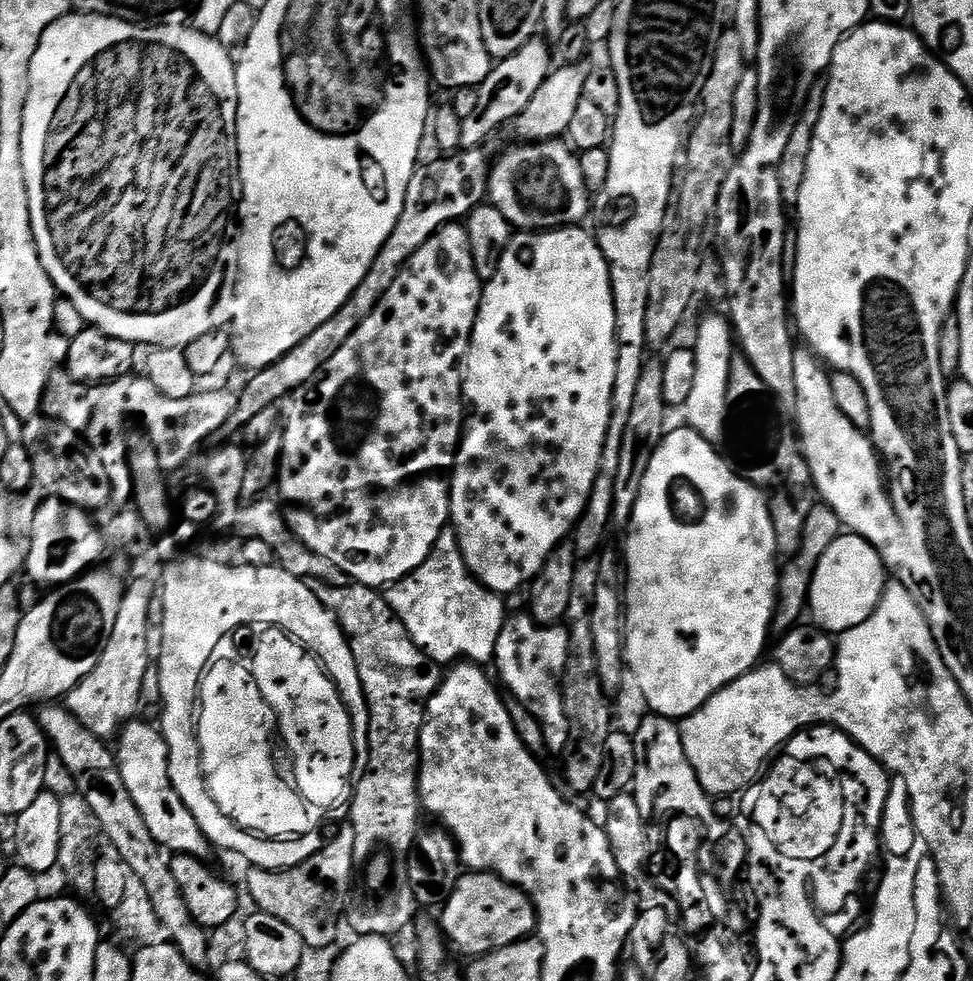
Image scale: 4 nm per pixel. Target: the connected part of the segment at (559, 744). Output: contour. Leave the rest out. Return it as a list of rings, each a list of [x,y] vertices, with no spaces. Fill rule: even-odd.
[[[528,614],[509,615],[502,626],[502,634],[498,634],[494,657],[494,665],[504,679],[503,687],[508,687],[510,696],[536,716],[541,724],[547,751],[552,754],[560,754],[567,749],[570,734],[563,690],[569,643],[570,632],[567,627],[539,624]]]

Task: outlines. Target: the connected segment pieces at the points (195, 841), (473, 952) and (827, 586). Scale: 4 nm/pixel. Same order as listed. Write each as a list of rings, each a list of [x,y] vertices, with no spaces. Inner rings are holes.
[[[140,719],[129,720],[118,733],[120,749],[117,747],[114,755],[122,782],[126,782],[126,790],[130,790],[134,806],[138,806],[138,814],[142,814],[150,834],[154,834],[162,847],[177,856],[207,857],[210,842],[168,777],[168,744],[164,740],[164,733],[155,723],[147,724]]]
[[[469,871],[461,875],[442,911],[442,931],[447,943],[467,958],[485,956],[502,946],[529,939],[537,931],[536,908],[530,897],[521,888],[515,888],[492,872]]]
[[[841,534],[821,556],[812,574],[807,607],[815,627],[839,634],[866,622],[884,596],[886,569],[878,550],[868,540],[855,534]]]

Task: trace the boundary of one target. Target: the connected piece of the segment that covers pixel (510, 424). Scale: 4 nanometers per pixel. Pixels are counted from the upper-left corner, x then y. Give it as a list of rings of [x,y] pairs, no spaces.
[[[569,226],[551,230],[524,230],[513,235],[512,241],[502,254],[502,262],[498,262],[494,278],[483,285],[472,341],[462,368],[464,399],[470,411],[467,413],[460,438],[460,450],[456,453],[456,467],[450,476],[450,524],[455,531],[456,541],[460,543],[460,552],[464,555],[464,564],[468,571],[488,591],[497,594],[513,592],[525,583],[524,576],[535,578],[540,573],[540,569],[548,563],[548,557],[563,545],[560,543],[563,542],[564,536],[570,535],[579,525],[584,509],[588,507],[590,494],[594,490],[594,482],[600,473],[602,450],[612,417],[614,378],[618,370],[618,345],[610,270],[595,235],[586,229],[584,226]]]

